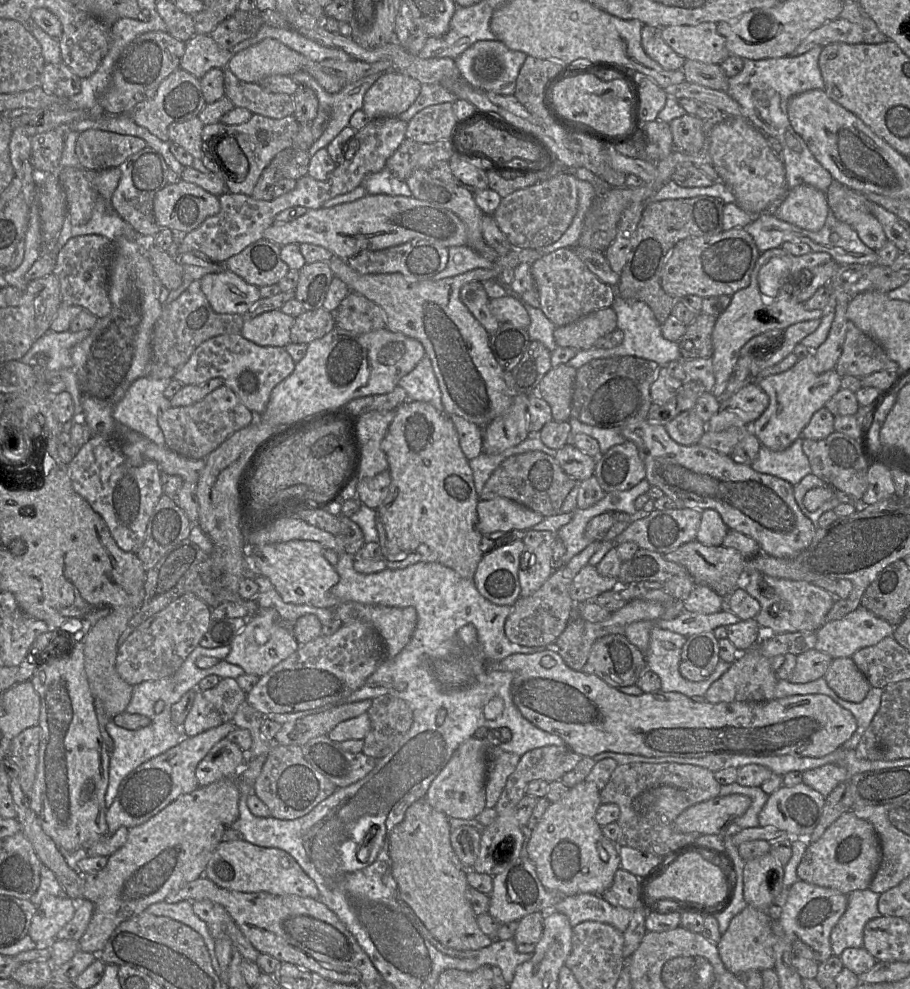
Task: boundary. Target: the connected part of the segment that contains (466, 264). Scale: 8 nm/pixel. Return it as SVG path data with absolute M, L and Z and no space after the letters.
M468 245L451 246L446 268L434 275L430 280L441 280L463 274L476 268L492 268L493 261L483 257Z

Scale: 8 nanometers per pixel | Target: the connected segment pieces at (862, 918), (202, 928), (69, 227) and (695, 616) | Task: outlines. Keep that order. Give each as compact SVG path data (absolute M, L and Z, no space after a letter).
M869 889L855 890L847 895L847 907L830 934L832 954L840 956L846 948L864 948L866 923L881 916L878 910L880 894Z
M165 900L153 903L145 911L155 916L166 916L179 921L198 932L209 951L212 965L219 973L219 966L215 954L215 939L211 936L208 925L199 918L193 911L192 904L194 900L184 900L177 903L168 903Z
M100 195L97 196L92 216L87 223L74 226L66 218L57 238L57 249L63 247L69 239L83 235L102 235L111 241L138 239L140 236L129 223L117 214L111 203Z
M725 608L714 614L700 614L686 610L674 619L659 619L657 625L662 629L689 637L702 632L712 632L719 626L729 626L739 621L735 614Z

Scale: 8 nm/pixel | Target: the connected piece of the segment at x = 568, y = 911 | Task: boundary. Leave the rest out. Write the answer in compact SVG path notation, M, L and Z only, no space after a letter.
M580 893L563 898L554 905L554 911L563 913L572 927L584 921L609 924L621 932L627 929L633 910L615 906L600 895Z

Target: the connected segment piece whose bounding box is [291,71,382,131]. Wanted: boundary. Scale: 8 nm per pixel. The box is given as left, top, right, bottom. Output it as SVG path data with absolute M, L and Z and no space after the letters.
M299 71L291 75L299 85L311 88L317 95L319 108L329 111L329 121L337 119L338 131L346 126L355 111L362 109L364 96L382 73L366 76L337 93L327 92L310 74Z

